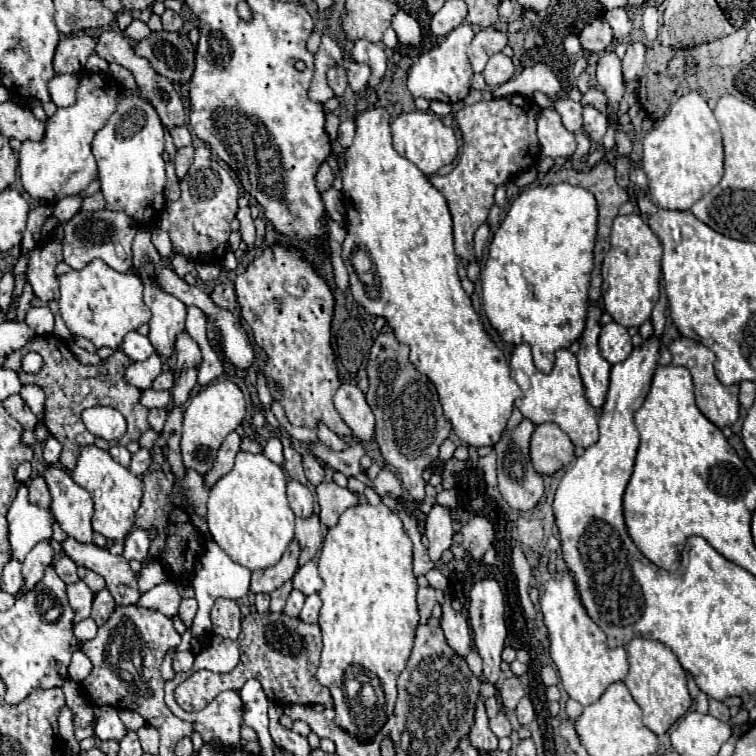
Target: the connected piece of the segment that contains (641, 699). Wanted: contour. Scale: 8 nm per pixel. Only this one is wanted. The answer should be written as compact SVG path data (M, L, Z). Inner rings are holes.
M633 638L627 646L629 656L629 674L625 676L623 684L629 688L633 700L643 710L643 724L657 736L665 734L689 708L691 696L687 692L687 676L677 660L677 656L661 642Z

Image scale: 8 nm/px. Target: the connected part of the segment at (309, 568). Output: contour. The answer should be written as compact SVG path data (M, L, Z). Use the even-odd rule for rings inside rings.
M311 560L307 564L303 564L295 576L293 576L293 586L297 586L297 590L301 590L305 596L319 592L323 588L323 580L317 574L317 564Z

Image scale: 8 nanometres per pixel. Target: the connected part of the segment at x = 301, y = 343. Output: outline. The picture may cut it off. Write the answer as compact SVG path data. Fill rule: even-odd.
M267 248L235 280L241 318L251 326L255 344L267 354L265 376L273 398L285 408L293 426L313 428L315 420L327 424L337 436L351 436L331 402L331 384L341 384L331 348L333 294L315 268L295 248ZM273 384L279 384L275 388Z

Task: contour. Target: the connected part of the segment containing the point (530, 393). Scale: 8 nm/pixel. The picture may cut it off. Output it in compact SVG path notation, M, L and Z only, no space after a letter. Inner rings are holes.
M519 344L515 346L511 354L511 376L519 384L523 398L515 402L515 406L521 410L521 414L531 420L533 424L543 424L543 422L555 422L575 446L589 448L591 444L597 442L597 412L589 406L583 390L583 382L577 370L577 358L569 350L557 350L557 360L555 366L549 374L543 374L541 370L535 368L533 358L531 358L531 346L529 344Z

